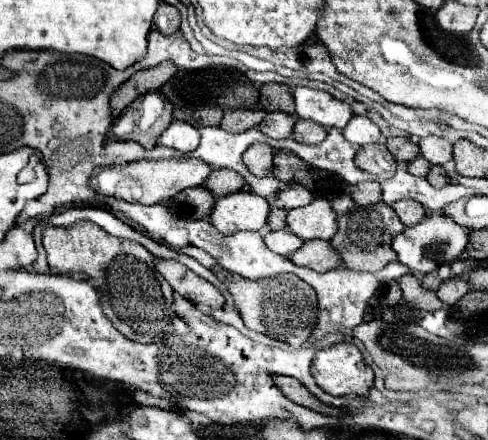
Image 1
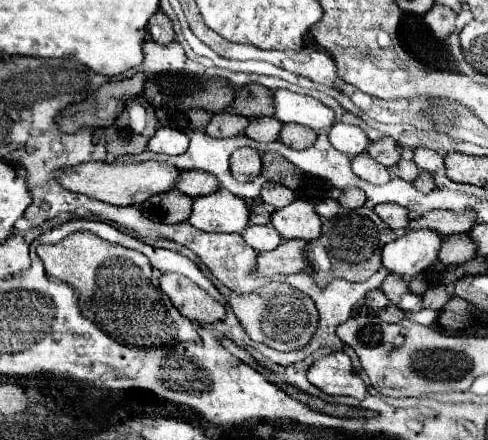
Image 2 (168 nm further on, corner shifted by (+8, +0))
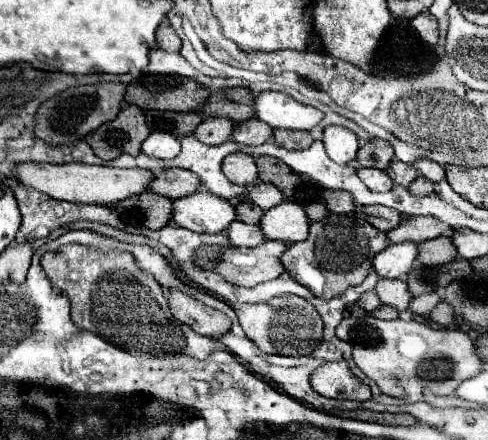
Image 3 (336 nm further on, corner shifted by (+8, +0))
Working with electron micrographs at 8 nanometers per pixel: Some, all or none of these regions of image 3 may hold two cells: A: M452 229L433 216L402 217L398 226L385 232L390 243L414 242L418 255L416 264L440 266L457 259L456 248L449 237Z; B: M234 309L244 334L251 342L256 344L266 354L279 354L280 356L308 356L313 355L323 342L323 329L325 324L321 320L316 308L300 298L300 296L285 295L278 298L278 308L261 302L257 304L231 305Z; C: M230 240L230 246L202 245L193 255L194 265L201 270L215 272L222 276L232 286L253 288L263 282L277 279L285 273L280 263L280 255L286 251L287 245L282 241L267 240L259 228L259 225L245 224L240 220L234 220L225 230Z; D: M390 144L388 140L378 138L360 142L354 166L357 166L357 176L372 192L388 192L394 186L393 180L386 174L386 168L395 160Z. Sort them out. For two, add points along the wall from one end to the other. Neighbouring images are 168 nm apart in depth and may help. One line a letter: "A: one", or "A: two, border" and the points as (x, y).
A: two, border (448, 235), (434, 236), (416, 244)
B: one
C: two, border (264, 238), (252, 247), (230, 245)
D: two, border (357, 167), (371, 167), (385, 171)

